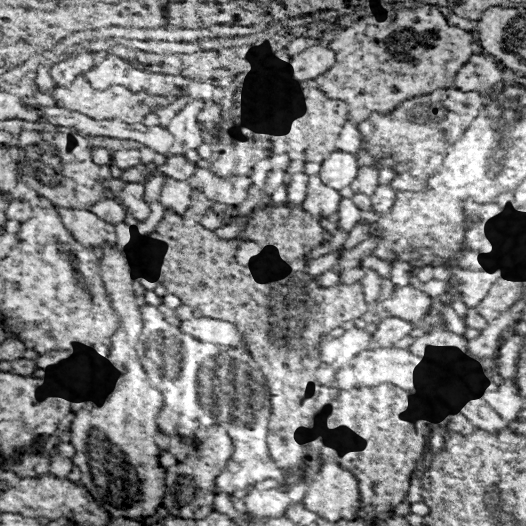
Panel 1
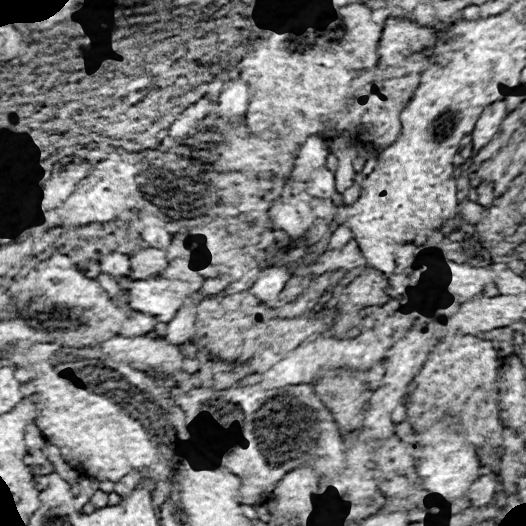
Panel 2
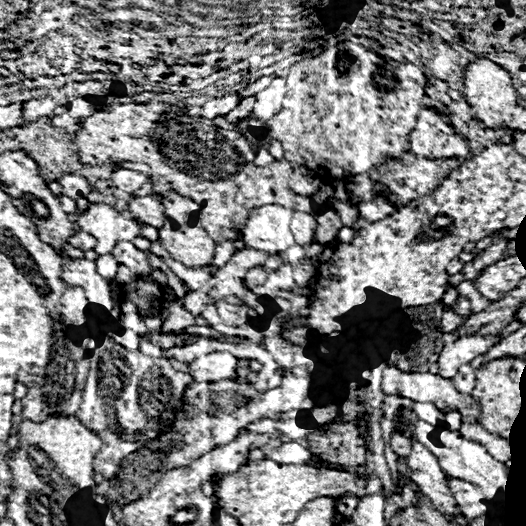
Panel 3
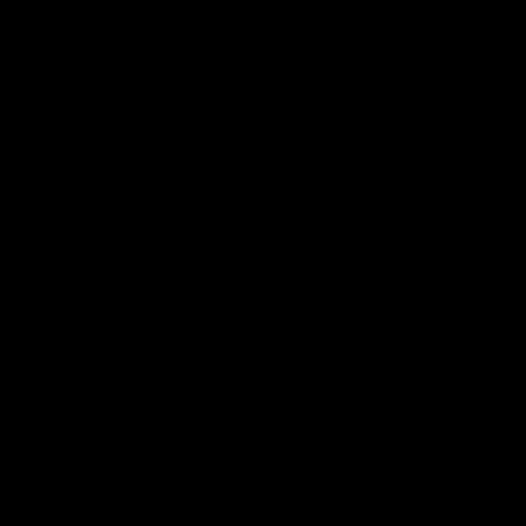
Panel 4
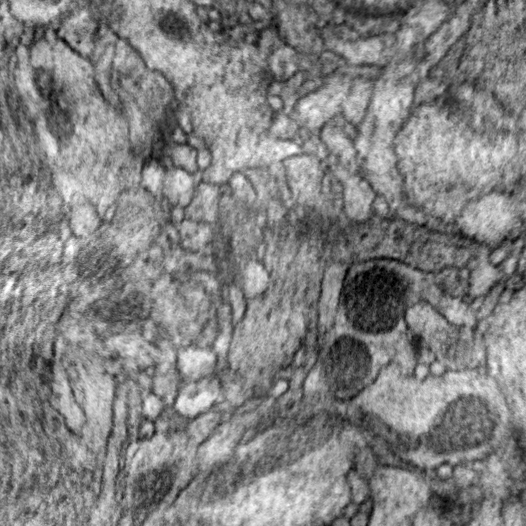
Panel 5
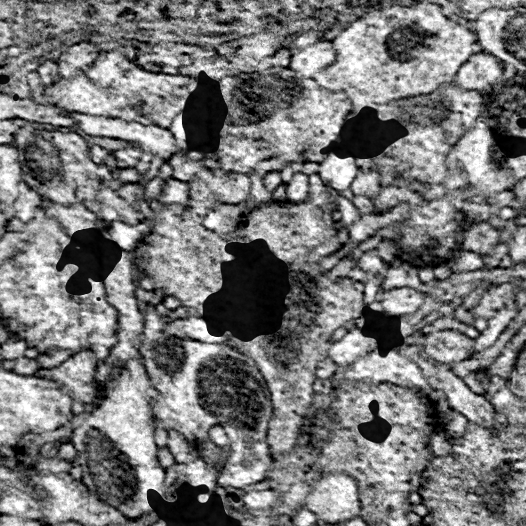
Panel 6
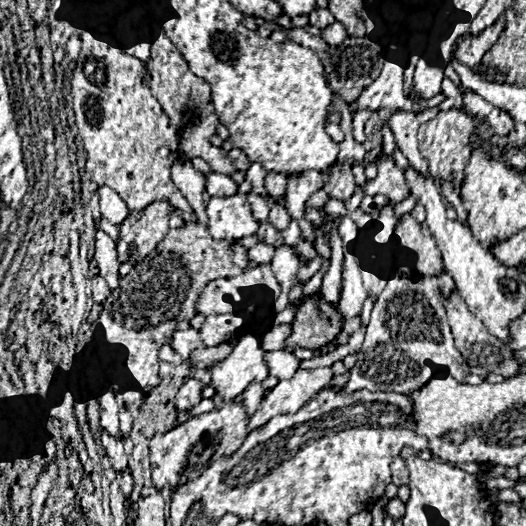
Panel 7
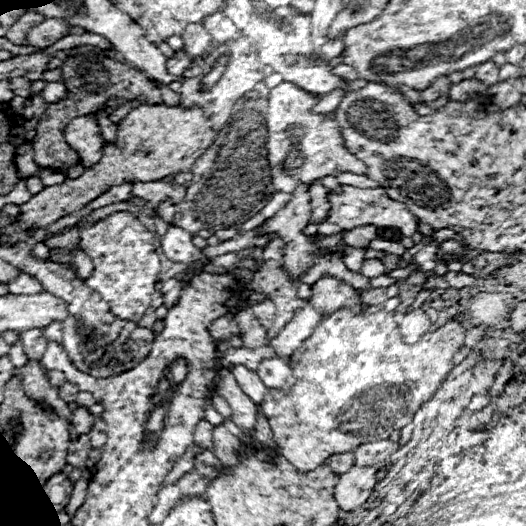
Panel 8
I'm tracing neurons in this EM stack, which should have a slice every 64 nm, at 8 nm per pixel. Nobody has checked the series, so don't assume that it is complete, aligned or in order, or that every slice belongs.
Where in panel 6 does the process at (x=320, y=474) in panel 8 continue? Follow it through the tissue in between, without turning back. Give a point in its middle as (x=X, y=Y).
(x=389, y=53)

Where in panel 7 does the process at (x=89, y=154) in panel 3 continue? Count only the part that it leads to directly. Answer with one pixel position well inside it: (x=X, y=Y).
(x=161, y=291)

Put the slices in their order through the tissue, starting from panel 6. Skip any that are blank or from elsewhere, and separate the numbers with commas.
6, 1, 5, 2, 7, 3, 8

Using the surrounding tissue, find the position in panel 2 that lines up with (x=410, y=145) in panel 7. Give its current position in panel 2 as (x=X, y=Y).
(x=435, y=331)

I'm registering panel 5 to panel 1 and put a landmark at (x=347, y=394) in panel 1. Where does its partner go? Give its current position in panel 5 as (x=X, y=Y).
(x=401, y=186)

